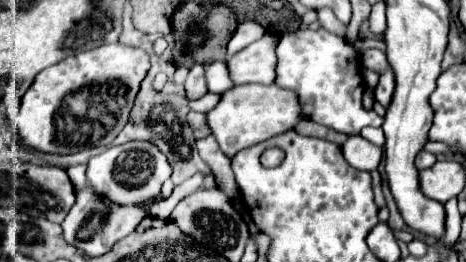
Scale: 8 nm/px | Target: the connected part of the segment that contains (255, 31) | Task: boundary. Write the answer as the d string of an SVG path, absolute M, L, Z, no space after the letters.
M243 22L243 24L237 26L233 38L229 40L229 44L227 44L227 54L233 56L235 52L243 50L245 46L253 44L255 40L259 40L259 38L263 38L263 36L265 36L263 26L259 26L257 22Z

